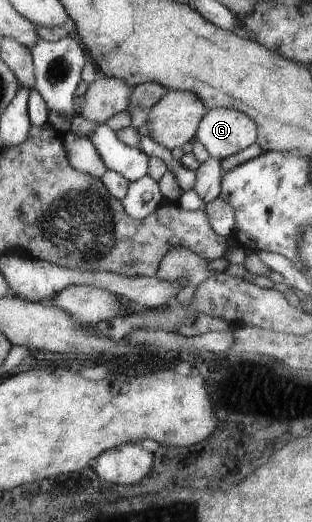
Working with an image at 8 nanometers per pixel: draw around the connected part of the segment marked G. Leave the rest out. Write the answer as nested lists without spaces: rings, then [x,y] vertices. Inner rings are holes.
[[[212,108],[200,118],[194,139],[202,144],[210,156],[221,160],[249,146],[256,136],[256,124],[247,115],[230,108]]]

